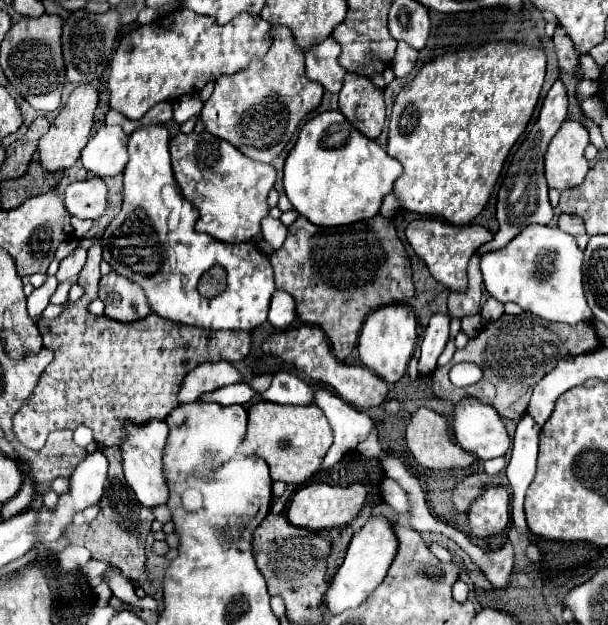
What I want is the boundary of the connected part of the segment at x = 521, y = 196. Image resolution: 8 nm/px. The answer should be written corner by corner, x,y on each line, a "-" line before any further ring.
559,79
559,81
555,81
555,85
551,87
551,91
547,93
537,123
533,125
533,129
527,135
527,139
523,141
523,145
517,149
517,153
515,153
515,157
513,157
513,161
511,161
511,165
507,169
507,175
505,175
505,179
501,183
499,201
497,201
499,231
495,233
495,237
489,243
485,243
483,247
477,249
477,255
485,255
485,253
489,253
493,249
505,247
513,237
517,237
531,223
547,225
551,221
553,209
551,209
549,195
547,195
549,189
547,189
545,173
543,173
543,155
545,155
545,149
547,149
551,137
557,133
557,129
561,127
561,123
567,119
567,105
569,105
567,87

